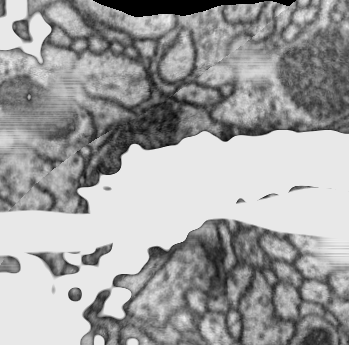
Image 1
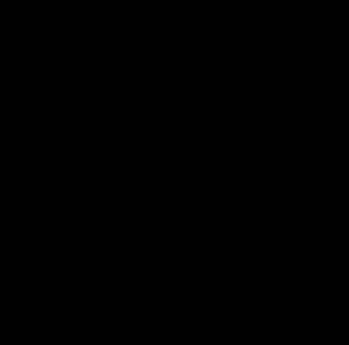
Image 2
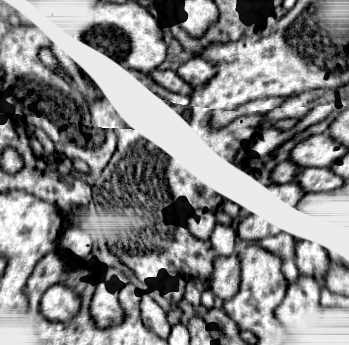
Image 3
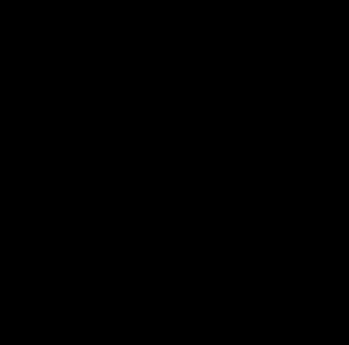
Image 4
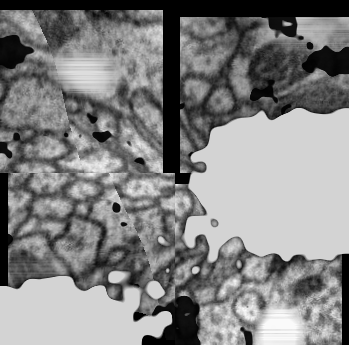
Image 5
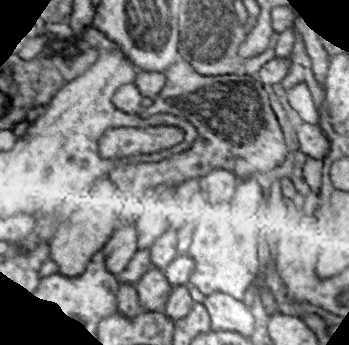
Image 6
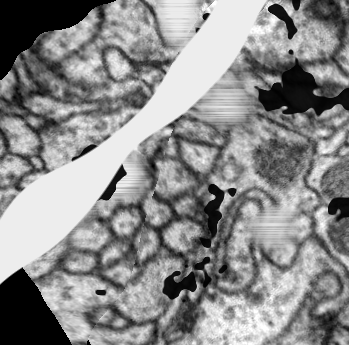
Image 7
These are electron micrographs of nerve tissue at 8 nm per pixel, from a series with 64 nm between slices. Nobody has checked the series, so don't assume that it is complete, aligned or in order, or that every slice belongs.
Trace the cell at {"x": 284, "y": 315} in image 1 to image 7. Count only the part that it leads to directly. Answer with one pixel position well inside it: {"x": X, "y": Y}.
{"x": 22, "y": 141}

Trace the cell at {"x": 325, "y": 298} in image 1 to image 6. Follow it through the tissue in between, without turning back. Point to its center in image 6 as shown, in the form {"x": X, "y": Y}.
{"x": 178, "y": 274}

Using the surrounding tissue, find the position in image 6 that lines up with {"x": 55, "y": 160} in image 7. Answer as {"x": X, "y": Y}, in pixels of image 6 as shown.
{"x": 206, "y": 282}

